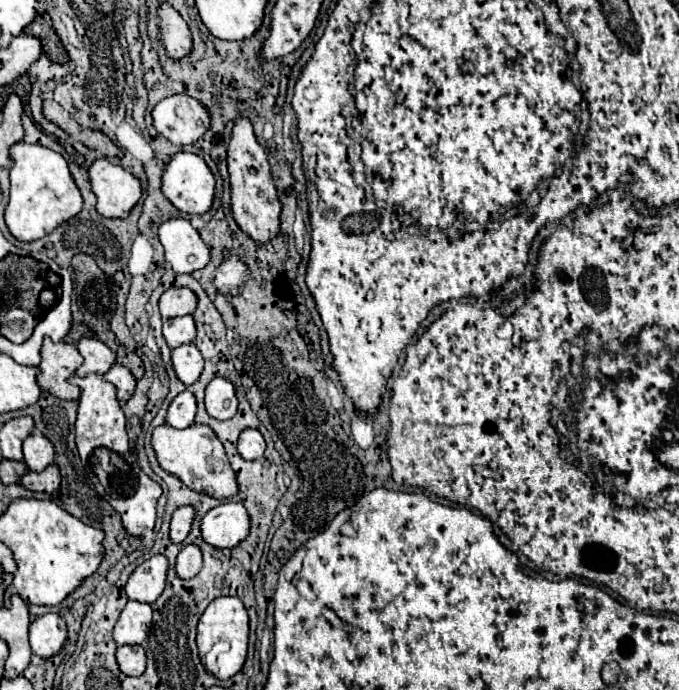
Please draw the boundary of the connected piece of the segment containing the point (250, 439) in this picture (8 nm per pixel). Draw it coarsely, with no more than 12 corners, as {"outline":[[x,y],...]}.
{"outline":[[258,429],[240,433],[238,453],[248,461],[260,459],[266,441]]}

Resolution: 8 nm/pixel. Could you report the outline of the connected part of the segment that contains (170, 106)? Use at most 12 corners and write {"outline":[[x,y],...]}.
{"outline":[[170,95],[154,127],[174,145],[210,129],[208,109],[190,95]]}

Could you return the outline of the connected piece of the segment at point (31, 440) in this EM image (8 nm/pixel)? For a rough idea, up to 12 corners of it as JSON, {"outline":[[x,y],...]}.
{"outline":[[38,431],[24,441],[30,471],[54,463],[54,445]]}

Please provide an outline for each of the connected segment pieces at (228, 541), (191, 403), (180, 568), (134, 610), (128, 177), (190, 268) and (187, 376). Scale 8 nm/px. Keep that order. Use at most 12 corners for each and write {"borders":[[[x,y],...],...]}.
{"borders":[[[222,503],[202,519],[202,537],[234,549],[250,535],[242,503]],[[178,393],[168,407],[168,425],[186,429],[196,417],[196,397]],[[186,545],[176,559],[180,579],[202,569],[202,549]],[[128,601],[116,627],[118,645],[140,645],[152,625],[152,607]],[[104,157],[88,173],[104,217],[128,217],[140,179]],[[188,219],[158,229],[166,261],[194,273],[210,249]],[[194,343],[172,349],[176,377],[190,385],[202,375],[204,357]]]}

